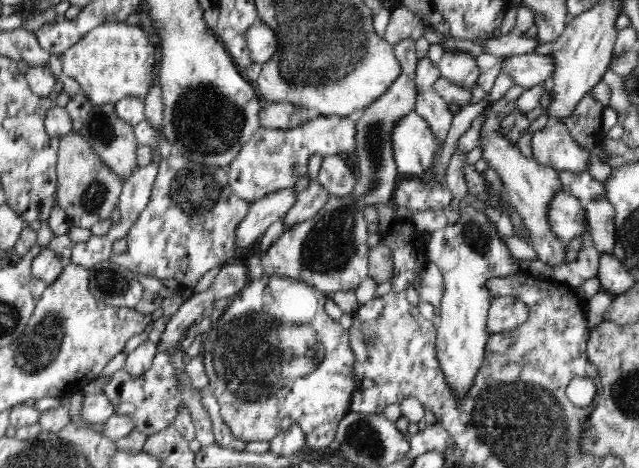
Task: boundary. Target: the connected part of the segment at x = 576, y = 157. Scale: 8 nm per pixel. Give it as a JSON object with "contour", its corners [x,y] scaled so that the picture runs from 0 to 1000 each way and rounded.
{"contour":[[[878,261],[858,263],[833,286],[833,331],[875,368],[920,368],[922,318],[909,314]]]}

